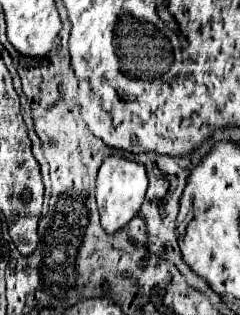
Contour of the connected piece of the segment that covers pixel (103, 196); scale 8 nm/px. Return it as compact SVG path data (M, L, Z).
M110 155L104 159L100 171L98 171L98 181L96 181L96 203L100 211L100 221L106 233L114 233L130 223L132 217L140 211L140 205L144 201L148 189L148 177L146 177L146 167L138 165L134 161L128 161L120 155Z

